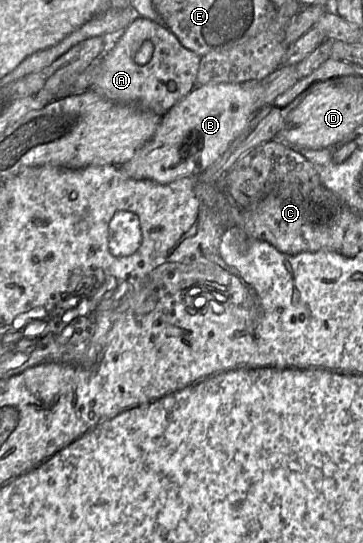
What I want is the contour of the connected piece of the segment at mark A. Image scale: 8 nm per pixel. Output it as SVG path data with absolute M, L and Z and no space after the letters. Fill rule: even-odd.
M138 16L123 32L106 34L104 37L105 53L100 60L100 71L89 90L108 100L137 104L163 116L195 88L200 57L183 47L162 23ZM145 41L153 44L153 54L148 63L138 65L134 57Z

